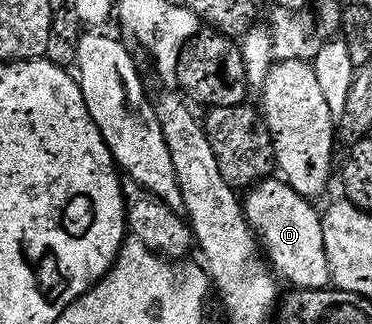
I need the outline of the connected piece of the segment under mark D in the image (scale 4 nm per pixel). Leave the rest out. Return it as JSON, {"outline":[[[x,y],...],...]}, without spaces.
{"outline":[[[273,176],[266,178],[263,182],[258,182],[256,186],[248,191],[247,197],[243,202],[245,219],[249,221],[249,225],[254,235],[259,239],[264,253],[265,250],[269,253],[270,259],[268,258],[268,261],[271,263],[272,269],[276,271],[282,279],[285,277],[286,280],[290,282],[290,287],[298,290],[326,289],[326,287],[330,285],[331,279],[329,277],[327,252],[323,244],[322,211],[320,209],[317,211],[316,208],[313,207],[316,205],[314,205],[310,199],[298,198],[297,193],[295,193],[284,180],[278,180]]]}

